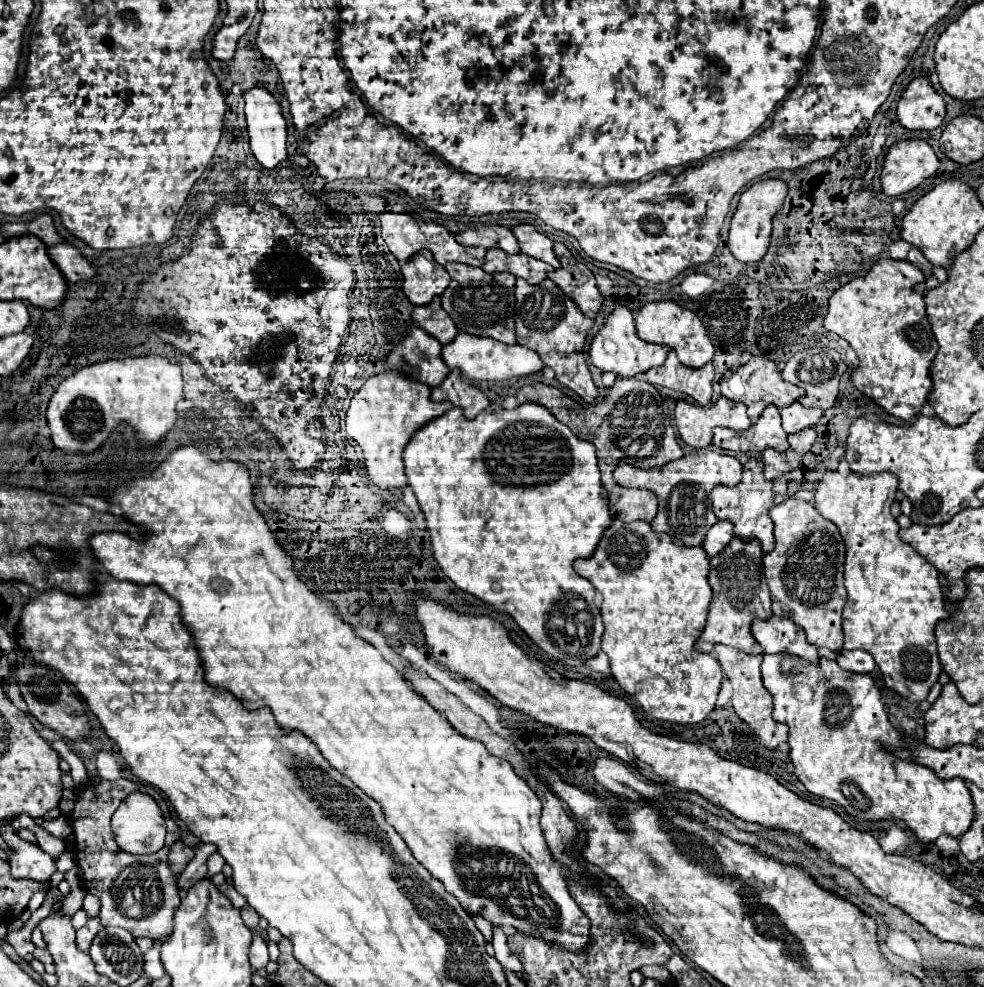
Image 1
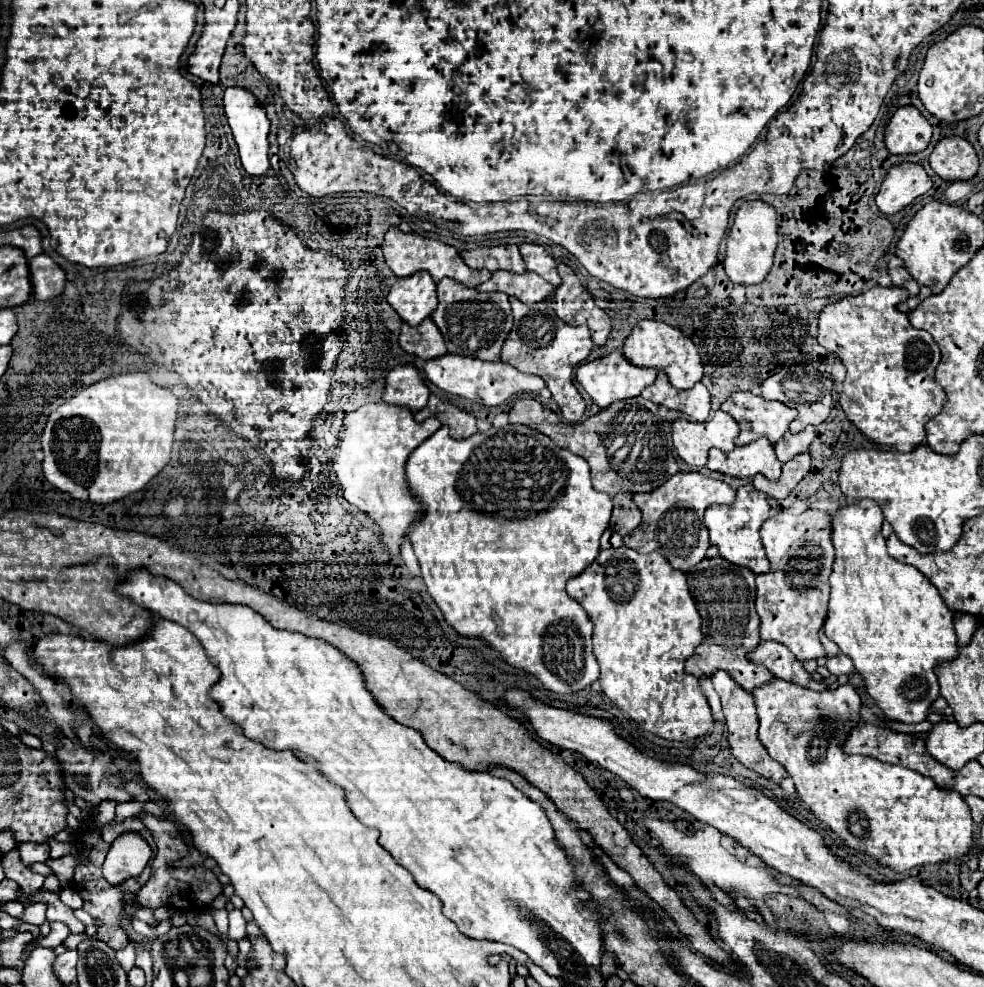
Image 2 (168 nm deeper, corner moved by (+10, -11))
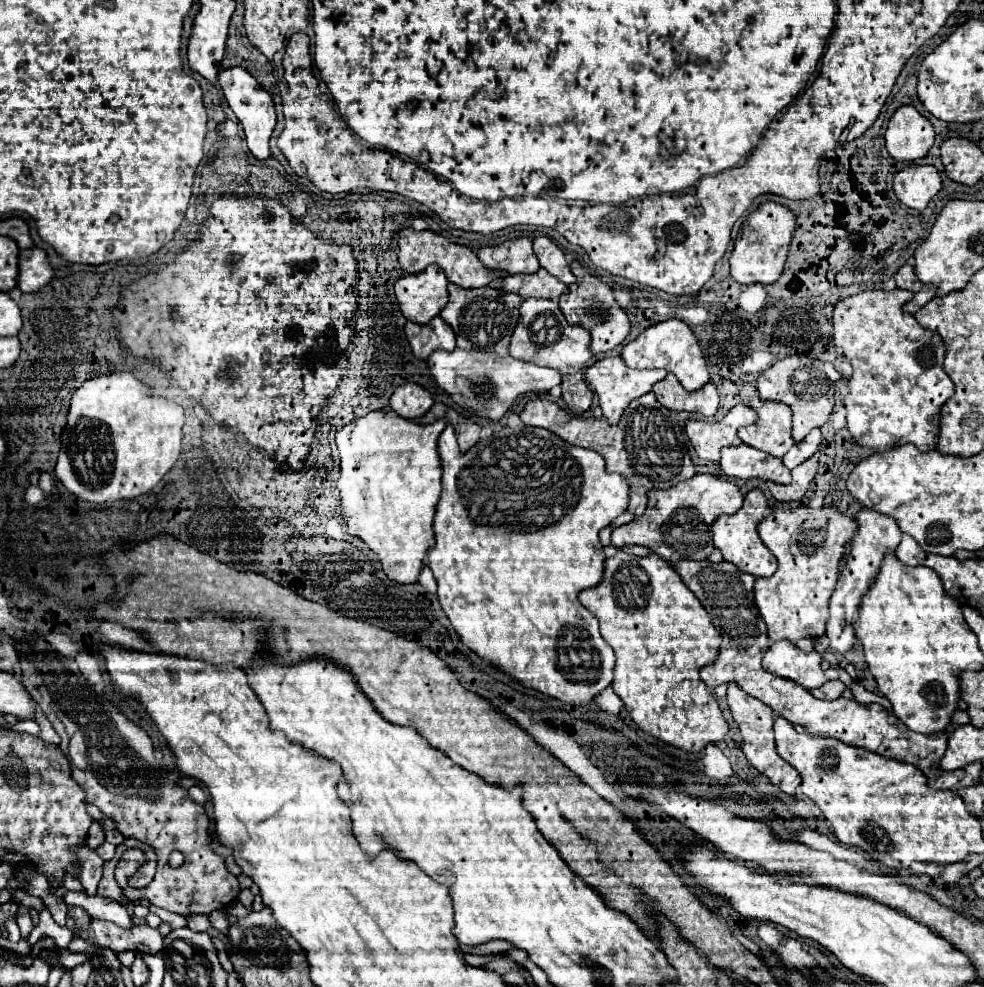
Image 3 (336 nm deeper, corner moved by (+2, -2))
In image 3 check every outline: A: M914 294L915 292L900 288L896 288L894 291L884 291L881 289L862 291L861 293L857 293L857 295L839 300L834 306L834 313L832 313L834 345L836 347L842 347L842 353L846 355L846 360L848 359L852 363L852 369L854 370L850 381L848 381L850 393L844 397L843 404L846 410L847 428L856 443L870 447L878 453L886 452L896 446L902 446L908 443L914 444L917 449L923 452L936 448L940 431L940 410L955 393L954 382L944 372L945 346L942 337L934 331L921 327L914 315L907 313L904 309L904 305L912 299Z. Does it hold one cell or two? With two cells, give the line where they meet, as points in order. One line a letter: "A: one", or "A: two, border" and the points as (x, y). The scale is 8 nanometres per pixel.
A: one

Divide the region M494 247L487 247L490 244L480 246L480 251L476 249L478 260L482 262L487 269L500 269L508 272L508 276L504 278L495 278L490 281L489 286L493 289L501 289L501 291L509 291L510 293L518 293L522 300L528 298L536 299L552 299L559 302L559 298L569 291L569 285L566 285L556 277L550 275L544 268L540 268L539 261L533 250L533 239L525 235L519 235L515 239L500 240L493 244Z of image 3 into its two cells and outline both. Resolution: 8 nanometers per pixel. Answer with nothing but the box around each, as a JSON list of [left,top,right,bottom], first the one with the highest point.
[[476,235,540,274],[489,268,569,302]]

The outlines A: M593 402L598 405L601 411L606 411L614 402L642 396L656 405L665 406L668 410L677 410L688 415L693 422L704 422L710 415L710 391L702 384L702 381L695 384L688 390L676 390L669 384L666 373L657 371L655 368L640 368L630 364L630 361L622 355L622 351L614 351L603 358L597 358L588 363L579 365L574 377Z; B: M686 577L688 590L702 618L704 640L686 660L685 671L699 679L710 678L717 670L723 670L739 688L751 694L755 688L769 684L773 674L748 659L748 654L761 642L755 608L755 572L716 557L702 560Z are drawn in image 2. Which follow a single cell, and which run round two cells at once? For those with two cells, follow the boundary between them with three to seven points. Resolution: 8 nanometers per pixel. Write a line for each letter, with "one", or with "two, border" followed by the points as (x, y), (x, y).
A: two, border (657, 371), (654, 381), (640, 393), (641, 395)
B: one

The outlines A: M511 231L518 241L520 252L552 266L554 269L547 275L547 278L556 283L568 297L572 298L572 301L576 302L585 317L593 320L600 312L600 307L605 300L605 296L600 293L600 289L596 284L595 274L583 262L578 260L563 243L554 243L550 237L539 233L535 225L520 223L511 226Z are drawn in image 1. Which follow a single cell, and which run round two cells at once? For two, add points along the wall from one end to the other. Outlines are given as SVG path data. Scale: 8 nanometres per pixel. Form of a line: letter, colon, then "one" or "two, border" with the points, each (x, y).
A: two, border (553, 242), (553, 253), (559, 262), (559, 266), (554, 269)

